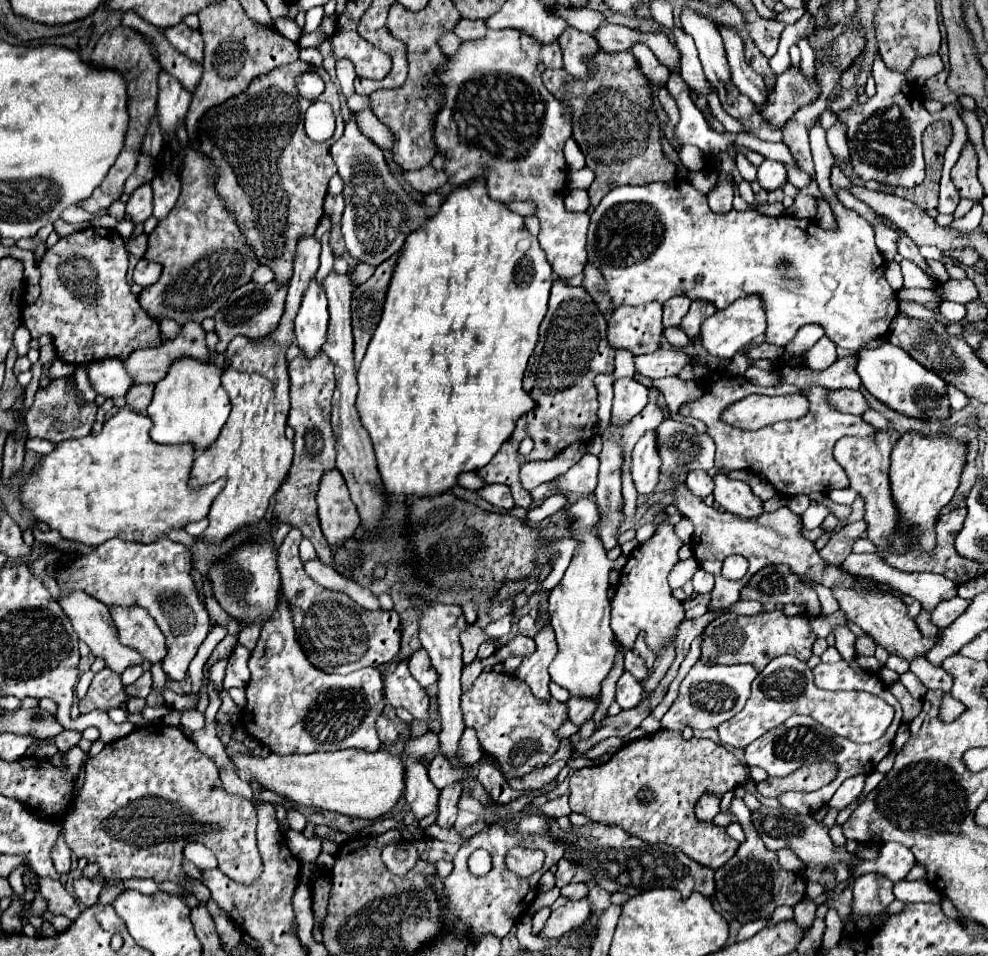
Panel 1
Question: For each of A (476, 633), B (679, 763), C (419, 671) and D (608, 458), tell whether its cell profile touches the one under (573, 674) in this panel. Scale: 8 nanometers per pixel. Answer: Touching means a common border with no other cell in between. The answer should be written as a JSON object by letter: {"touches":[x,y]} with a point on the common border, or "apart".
{"A":"apart","B":"apart","C":"apart","D":{"touches":[601,541]}}

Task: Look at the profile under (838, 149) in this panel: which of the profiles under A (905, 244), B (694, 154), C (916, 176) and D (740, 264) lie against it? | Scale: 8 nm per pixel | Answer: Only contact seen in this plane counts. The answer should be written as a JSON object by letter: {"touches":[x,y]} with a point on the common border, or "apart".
{"A":"apart","B":"apart","C":{"touches":[846,136]},"D":{"touches":[829,148]}}

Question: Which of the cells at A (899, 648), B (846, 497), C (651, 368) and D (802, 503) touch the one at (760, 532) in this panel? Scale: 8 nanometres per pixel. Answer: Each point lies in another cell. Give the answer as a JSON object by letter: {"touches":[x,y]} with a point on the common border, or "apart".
{"A":{"touches":[862,590]},"B":"apart","C":"apart","D":{"touches":[793,512]}}

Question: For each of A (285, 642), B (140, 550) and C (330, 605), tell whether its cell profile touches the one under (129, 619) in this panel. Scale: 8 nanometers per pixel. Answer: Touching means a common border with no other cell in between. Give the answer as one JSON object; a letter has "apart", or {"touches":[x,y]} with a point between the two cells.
{"A":"apart","B":{"touches":[154,622]},"C":"apart"}

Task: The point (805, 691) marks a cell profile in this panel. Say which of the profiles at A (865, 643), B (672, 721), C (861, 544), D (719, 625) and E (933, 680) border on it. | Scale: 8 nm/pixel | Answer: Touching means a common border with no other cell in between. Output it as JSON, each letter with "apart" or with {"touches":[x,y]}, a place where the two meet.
{"A":"apart","B":{"touches":[744,703]},"C":"apart","D":{"touches":[779,656]},"E":"apart"}

